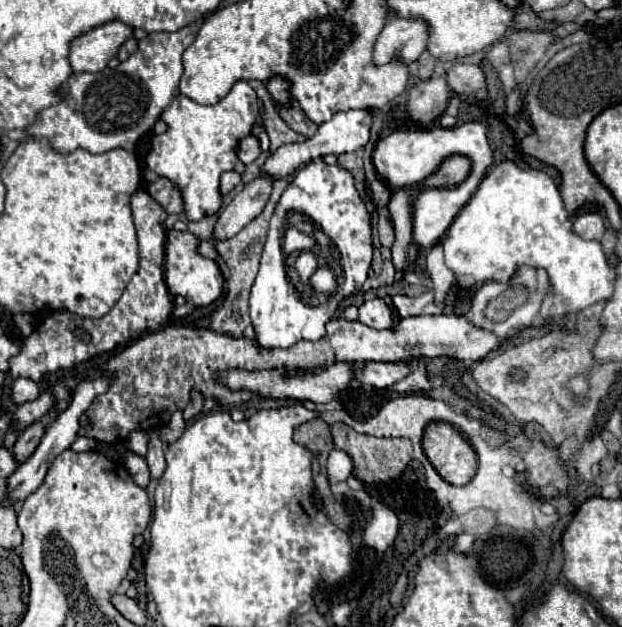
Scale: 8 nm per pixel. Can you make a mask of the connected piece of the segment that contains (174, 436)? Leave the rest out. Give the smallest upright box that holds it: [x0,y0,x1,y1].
[160,411,185,444]

